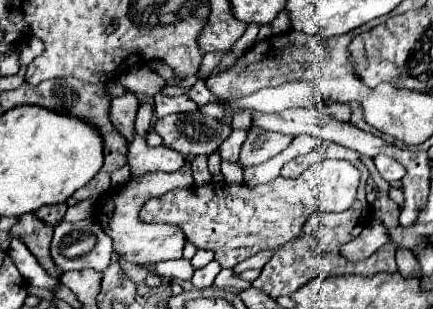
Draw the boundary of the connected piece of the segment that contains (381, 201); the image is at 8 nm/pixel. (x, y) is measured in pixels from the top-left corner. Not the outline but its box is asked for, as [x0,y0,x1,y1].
[360,155,400,230]

